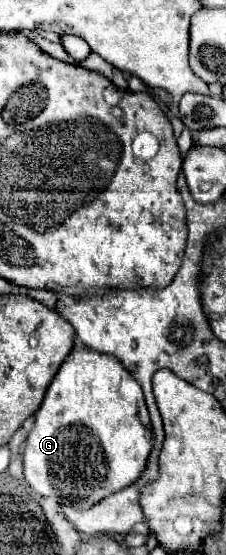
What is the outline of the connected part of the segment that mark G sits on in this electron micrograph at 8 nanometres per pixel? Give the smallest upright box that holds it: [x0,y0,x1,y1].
[24,346,154,508]

